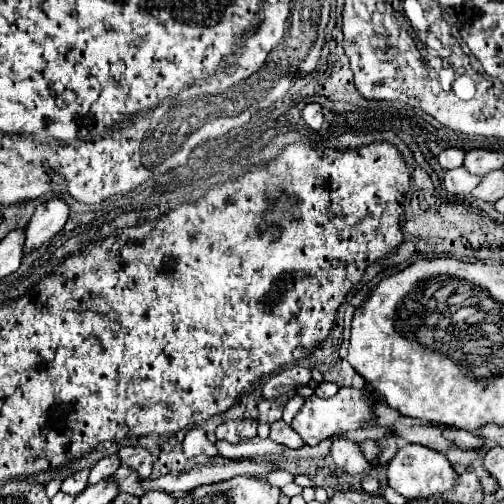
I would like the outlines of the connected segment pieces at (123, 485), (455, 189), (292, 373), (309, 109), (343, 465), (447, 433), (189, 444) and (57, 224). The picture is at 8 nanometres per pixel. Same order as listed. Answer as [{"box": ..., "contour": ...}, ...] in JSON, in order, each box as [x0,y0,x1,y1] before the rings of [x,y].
[{"box":[112,467,144,497],"contour":[[[120,467],[120,471],[116,471],[116,475],[114,475],[112,479],[116,481],[120,493],[130,493],[130,495],[136,495],[136,497],[144,495],[144,491],[142,491],[140,485],[138,485],[140,479],[138,479],[138,475],[136,475],[132,469]]]},{"box":[444,167,482,195],"contour":[[[464,167],[444,171],[444,189],[450,195],[468,195],[482,179],[468,173]]]},{"box":[262,367,310,399],"contour":[[[286,367],[284,371],[272,375],[266,385],[262,387],[262,397],[264,399],[278,399],[280,395],[286,395],[290,391],[294,391],[296,387],[308,385],[310,381],[310,369],[308,367]]]},{"box":[302,103,324,131],"contour":[[[318,103],[306,105],[304,111],[302,111],[302,119],[306,121],[308,127],[312,127],[312,129],[318,131],[318,129],[322,127],[322,121],[324,121],[324,117],[322,117],[322,107],[320,107]]]},{"box":[330,437,372,477],"contour":[[[338,437],[330,451],[336,467],[352,477],[366,477],[372,471],[372,465],[364,459],[358,445],[354,441]]]},{"box":[444,429,484,449],"contour":[[[444,429],[444,437],[454,443],[456,447],[460,449],[476,449],[476,447],[482,447],[484,445],[484,439],[476,437],[474,433],[468,433],[468,431],[456,431],[456,429]]]},{"box":[182,429,216,459],"contour":[[[190,429],[184,437],[182,443],[182,451],[188,459],[198,457],[198,455],[208,455],[208,457],[216,457],[216,447],[212,443],[212,439],[202,431],[202,429]]]},{"box":[22,199,68,255],"contour":[[[50,199],[38,205],[24,229],[26,241],[22,253],[28,255],[46,241],[50,241],[64,227],[66,219],[68,219],[68,205],[62,199]]]}]

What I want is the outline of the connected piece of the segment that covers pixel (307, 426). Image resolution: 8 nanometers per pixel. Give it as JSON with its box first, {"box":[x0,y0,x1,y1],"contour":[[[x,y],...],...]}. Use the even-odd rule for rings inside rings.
{"box":[292,387,376,445],"contour":[[[340,387],[340,391],[330,397],[330,399],[320,399],[316,395],[308,397],[302,405],[302,409],[296,413],[292,419],[292,429],[302,437],[306,445],[318,445],[326,437],[346,431],[346,429],[362,429],[362,427],[372,427],[376,425],[376,415],[374,415],[374,399],[366,389],[356,389],[356,387]],[[372,419],[372,423],[368,423]]]}

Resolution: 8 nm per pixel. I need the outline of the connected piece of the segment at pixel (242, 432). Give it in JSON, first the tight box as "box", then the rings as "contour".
{"box":[216,419,258,445],"contour":[[[240,419],[240,421],[226,421],[222,423],[218,429],[216,429],[216,437],[218,439],[224,439],[232,445],[238,445],[242,441],[250,441],[254,439],[258,433],[256,433],[256,421],[252,419]]]}

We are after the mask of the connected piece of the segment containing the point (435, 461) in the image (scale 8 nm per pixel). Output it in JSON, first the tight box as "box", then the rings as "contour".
{"box":[386,445,460,501],"contour":[[[404,445],[402,449],[398,449],[394,459],[388,463],[386,473],[388,473],[388,485],[394,491],[398,491],[402,497],[406,497],[408,501],[442,495],[444,491],[452,489],[460,477],[444,453],[432,451],[424,445]]]}

